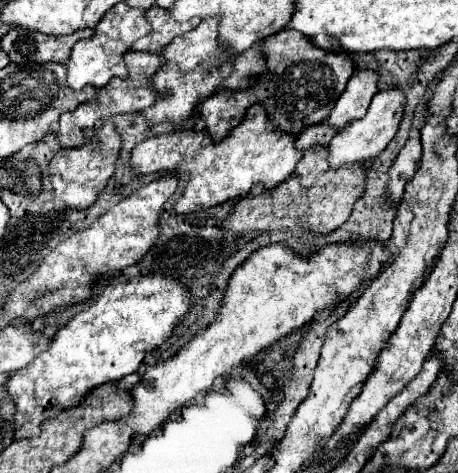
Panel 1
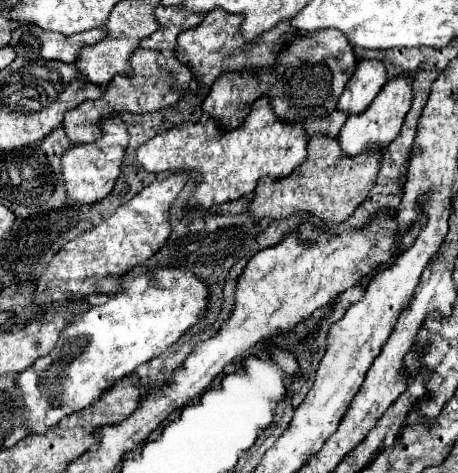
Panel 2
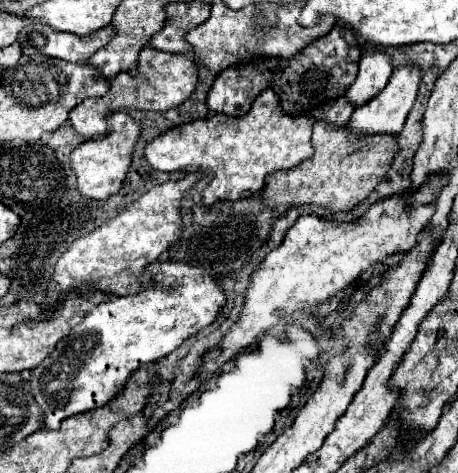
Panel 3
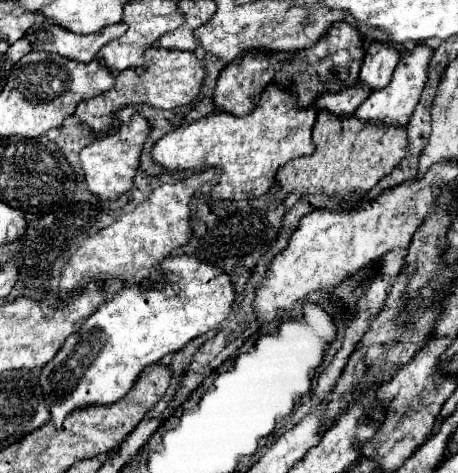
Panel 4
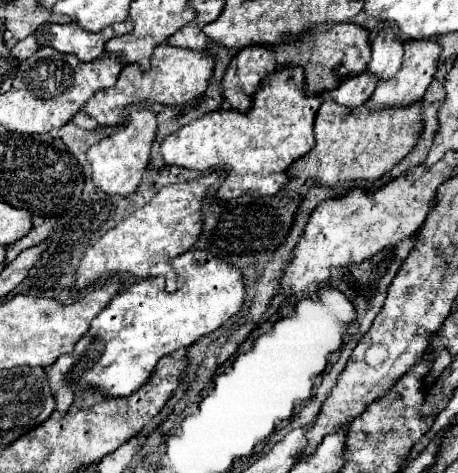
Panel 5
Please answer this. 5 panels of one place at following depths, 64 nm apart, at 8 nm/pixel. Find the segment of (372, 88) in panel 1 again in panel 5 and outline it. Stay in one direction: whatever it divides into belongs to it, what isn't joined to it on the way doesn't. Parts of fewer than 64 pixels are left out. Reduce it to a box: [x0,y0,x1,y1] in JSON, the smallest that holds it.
[366,32,402,80]

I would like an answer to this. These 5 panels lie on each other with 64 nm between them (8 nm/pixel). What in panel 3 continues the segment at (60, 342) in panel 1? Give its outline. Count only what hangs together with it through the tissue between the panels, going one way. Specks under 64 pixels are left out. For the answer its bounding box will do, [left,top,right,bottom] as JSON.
[28,262,224,430]

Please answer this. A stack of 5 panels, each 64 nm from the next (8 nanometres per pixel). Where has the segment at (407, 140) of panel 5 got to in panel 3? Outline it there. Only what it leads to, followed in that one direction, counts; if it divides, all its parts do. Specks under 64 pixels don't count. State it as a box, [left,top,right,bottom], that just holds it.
[260,122,396,212]

